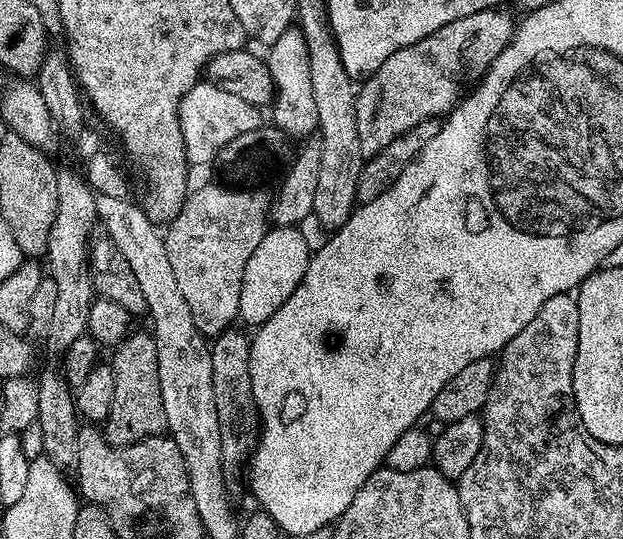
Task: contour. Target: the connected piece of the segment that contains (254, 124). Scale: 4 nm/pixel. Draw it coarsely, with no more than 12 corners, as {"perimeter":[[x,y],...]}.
{"perimeter":[[210,80],[177,107],[190,165],[216,163],[263,125],[258,107]]}

